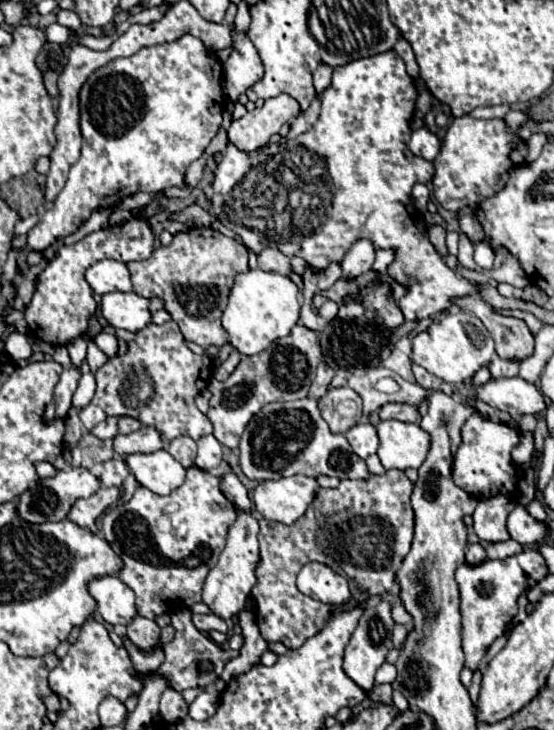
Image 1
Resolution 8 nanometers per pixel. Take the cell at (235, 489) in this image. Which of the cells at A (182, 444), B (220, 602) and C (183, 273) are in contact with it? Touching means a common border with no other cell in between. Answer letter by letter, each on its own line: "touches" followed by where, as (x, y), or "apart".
A: apart
B: touches (243, 509)
C: apart

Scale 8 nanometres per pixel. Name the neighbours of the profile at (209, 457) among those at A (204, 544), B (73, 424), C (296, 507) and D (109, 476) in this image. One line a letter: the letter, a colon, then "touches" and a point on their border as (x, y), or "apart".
A: touches (201, 468)
B: apart
C: apart
D: apart

